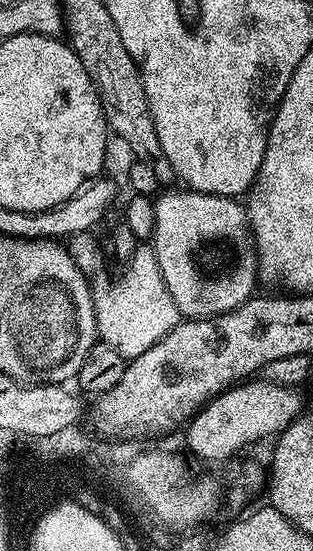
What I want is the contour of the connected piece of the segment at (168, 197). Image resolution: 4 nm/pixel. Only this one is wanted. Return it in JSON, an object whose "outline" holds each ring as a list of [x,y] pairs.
{"outline":[[[176,189],[161,192],[153,202],[155,229],[150,245],[155,249],[159,271],[181,316],[224,315],[247,303],[258,284],[256,245],[248,230],[247,210],[231,196],[172,190]]]}

